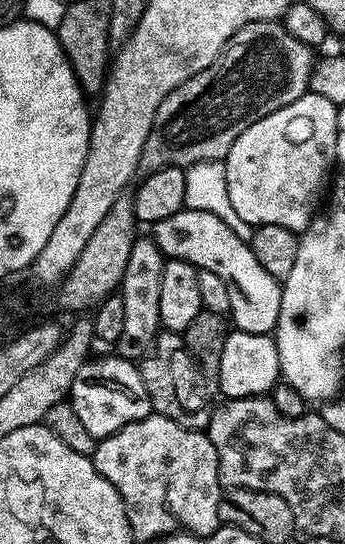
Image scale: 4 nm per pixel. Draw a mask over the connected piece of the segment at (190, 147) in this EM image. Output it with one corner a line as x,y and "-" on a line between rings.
259,21
242,27
224,45
224,50
198,75
186,79
158,107
146,147
140,156
141,174
147,175
166,165
187,167
200,161
223,161
234,139
258,119
294,103
303,93
309,92
308,84
314,64
313,46
302,43
280,21

